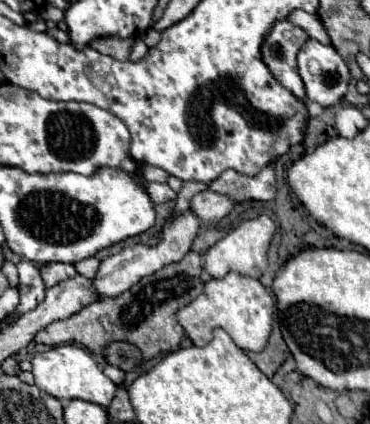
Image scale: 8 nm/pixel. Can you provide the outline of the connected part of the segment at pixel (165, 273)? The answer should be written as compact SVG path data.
M190 251L182 261L166 265L154 275L140 279L134 287L130 287L122 295L104 297L98 303L82 307L82 311L72 315L70 319L50 323L50 327L44 327L42 331L38 331L38 335L34 335L34 341L44 345L82 343L88 351L100 355L102 347L108 341L124 339L140 347L144 359L152 359L160 353L174 351L178 349L184 337L184 329L176 321L176 311L202 293L202 281L200 281L202 261L204 259L200 253Z

